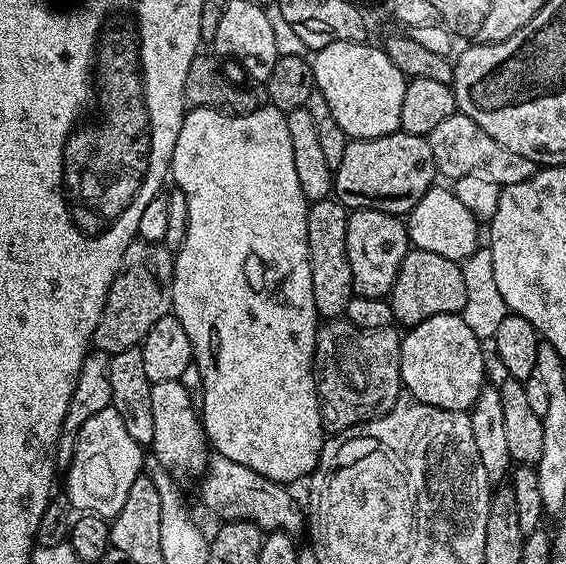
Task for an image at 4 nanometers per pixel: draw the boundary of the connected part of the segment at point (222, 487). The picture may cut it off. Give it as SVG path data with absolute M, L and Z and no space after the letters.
M216 453L208 460L207 467L203 468L204 480L200 483L200 499L208 511L217 515L217 520L246 521L254 523L261 531L271 533L286 531L289 533L303 532L306 527L306 515L296 504L289 488L282 483L270 481L264 475L254 473L246 465L238 465L238 461L230 461L230 457L222 457Z

